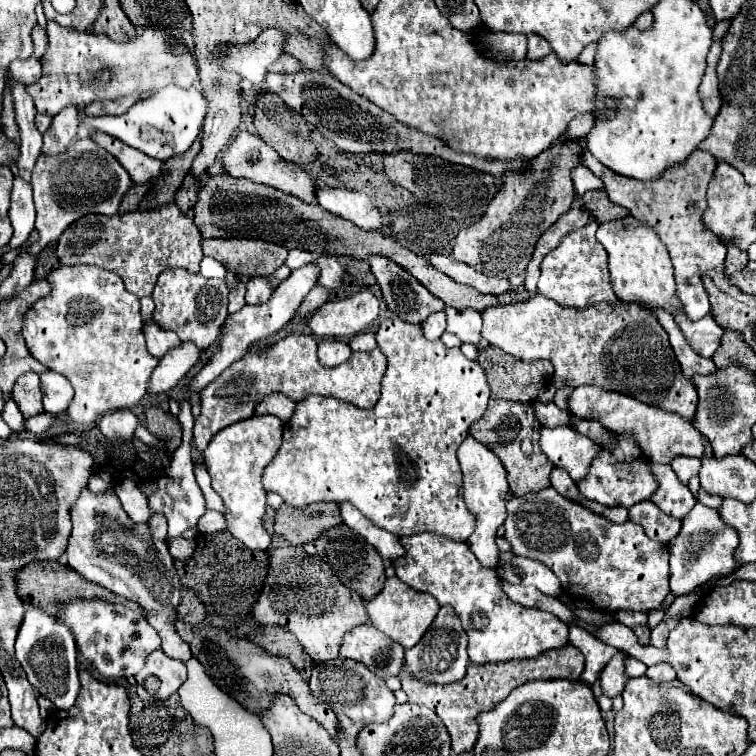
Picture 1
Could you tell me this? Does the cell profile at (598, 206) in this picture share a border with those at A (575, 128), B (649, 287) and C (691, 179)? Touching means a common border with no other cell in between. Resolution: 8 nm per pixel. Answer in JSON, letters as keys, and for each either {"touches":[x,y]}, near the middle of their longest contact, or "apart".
{"A":"apart","B":{"touches":[614,219]},"C":{"touches":[616,203]}}

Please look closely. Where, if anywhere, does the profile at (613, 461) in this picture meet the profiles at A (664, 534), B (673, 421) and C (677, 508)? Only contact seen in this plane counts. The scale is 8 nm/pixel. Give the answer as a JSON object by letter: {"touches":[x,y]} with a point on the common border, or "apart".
{"A":{"touches":[638,502]},"B":{"touches":[637,442]},"C":{"touches":[655,478]}}

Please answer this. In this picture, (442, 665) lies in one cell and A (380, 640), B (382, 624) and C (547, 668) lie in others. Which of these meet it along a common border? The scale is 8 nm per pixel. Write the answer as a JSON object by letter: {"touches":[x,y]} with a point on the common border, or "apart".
{"A":{"touches":[403,657]},"B":{"touches":[425,631]},"C":{"touches":[436,683]}}

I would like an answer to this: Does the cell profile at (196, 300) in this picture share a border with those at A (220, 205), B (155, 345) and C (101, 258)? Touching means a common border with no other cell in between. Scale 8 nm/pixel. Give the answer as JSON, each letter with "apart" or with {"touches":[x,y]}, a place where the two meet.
{"A":"apart","B":{"touches":[166,329]},"C":{"touches":[172,268]}}

